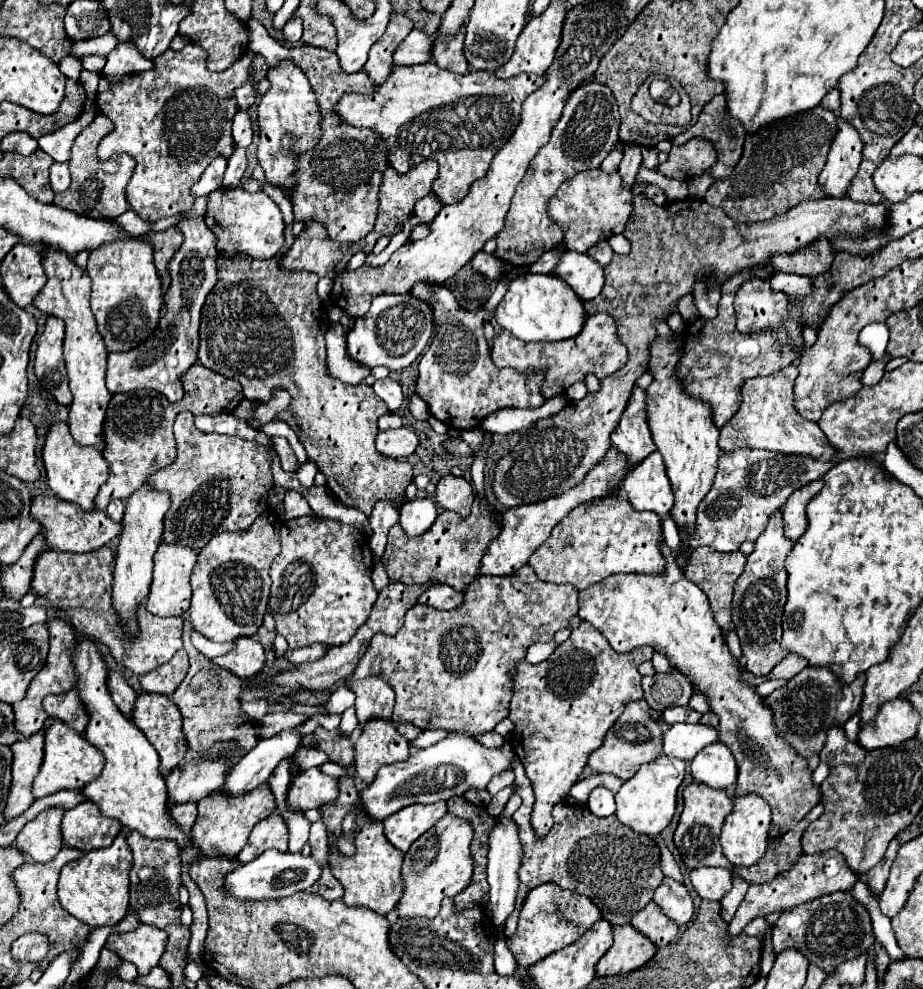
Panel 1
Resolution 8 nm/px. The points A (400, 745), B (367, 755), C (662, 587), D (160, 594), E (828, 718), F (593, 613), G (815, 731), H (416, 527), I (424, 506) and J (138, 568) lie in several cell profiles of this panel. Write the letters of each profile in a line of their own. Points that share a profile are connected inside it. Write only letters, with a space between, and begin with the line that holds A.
A B
C F
D
E G
H I
J

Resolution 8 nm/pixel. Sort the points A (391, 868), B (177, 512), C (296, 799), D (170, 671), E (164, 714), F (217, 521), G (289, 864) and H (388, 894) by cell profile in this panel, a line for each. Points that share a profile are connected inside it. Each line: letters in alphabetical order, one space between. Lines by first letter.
A H
B F
C
D
E
G

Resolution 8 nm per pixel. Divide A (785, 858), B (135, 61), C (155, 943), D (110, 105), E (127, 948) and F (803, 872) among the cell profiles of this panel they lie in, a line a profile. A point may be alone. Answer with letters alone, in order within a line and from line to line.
A
B
C E
D
F

